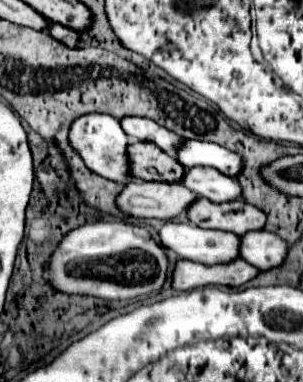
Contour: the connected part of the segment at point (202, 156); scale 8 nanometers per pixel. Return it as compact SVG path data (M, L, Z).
M192 139L182 141L182 147L178 147L178 151L176 151L176 159L186 169L196 167L196 165L214 167L230 177L236 177L240 173L240 167L242 167L240 155L236 155L236 153L216 145L216 143L192 141Z

